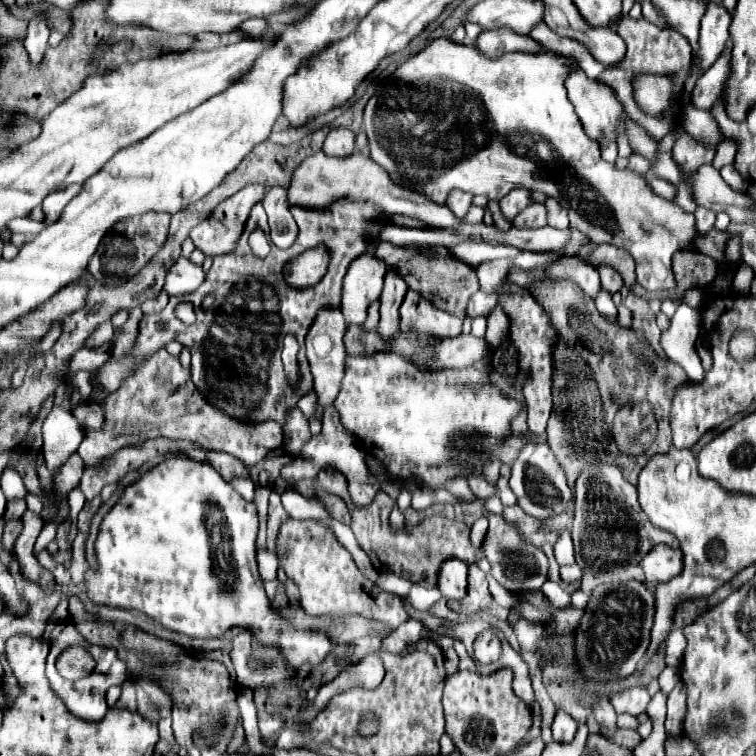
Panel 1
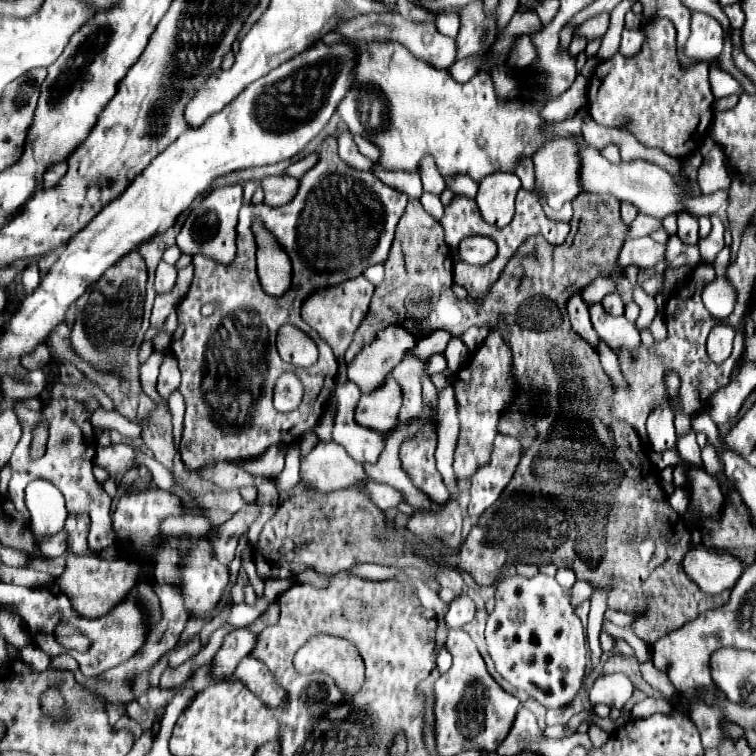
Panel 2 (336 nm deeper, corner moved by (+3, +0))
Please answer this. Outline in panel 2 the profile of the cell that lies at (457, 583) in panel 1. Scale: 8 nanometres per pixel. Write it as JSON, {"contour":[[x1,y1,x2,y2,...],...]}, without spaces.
{"contour":[[461,595,455,601,449,603,449,613,447,613,447,625,451,629,459,629,465,623,469,623,475,617,475,603,471,597]]}

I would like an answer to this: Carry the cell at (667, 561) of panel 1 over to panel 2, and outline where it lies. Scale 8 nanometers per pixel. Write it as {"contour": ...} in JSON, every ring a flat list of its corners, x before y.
{"contour":[[695,545,687,551,683,569,701,587,701,591,717,595,737,583,745,565,729,553,713,551,705,545]]}

